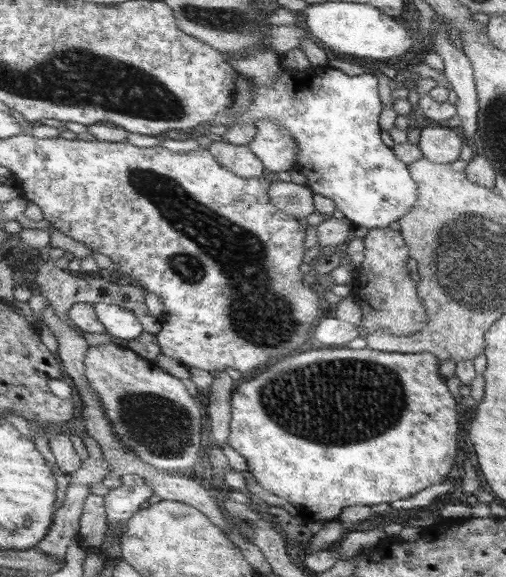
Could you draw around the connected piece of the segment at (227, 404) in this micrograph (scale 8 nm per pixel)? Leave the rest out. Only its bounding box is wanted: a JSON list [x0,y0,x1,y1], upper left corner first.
[208,372,235,446]

